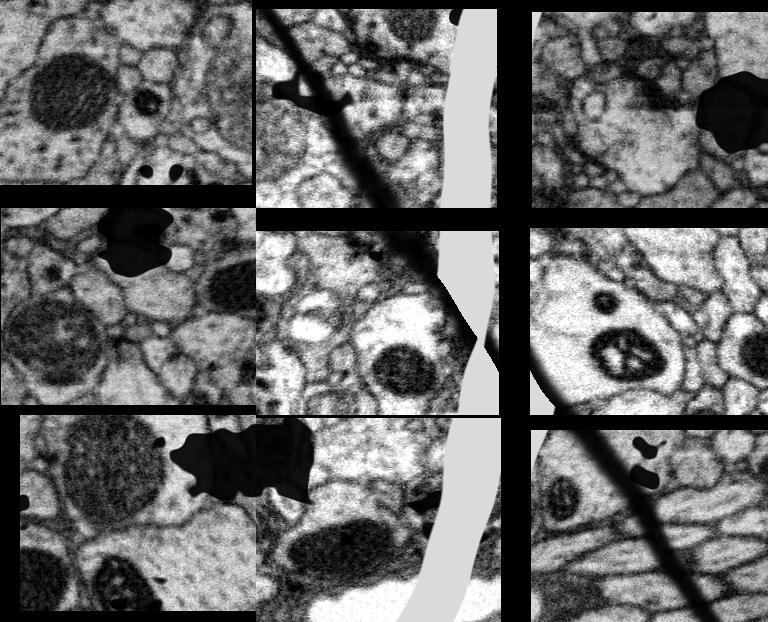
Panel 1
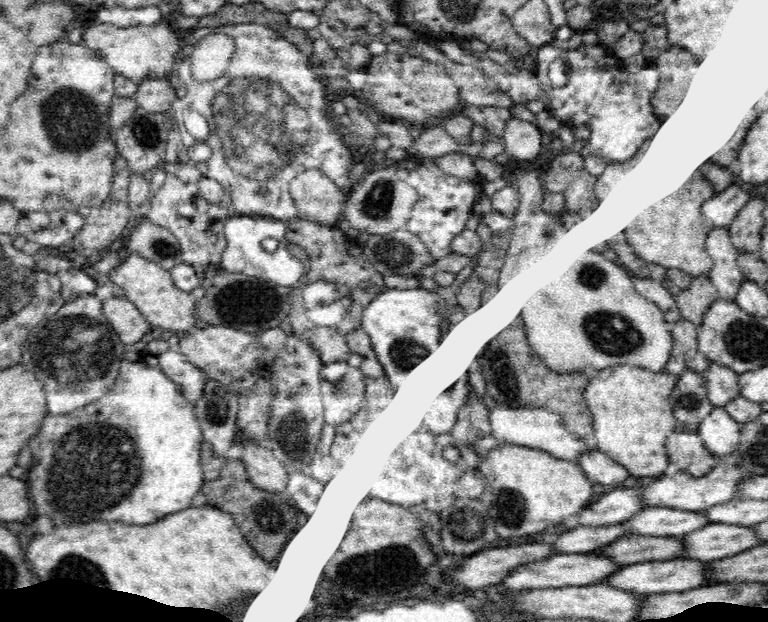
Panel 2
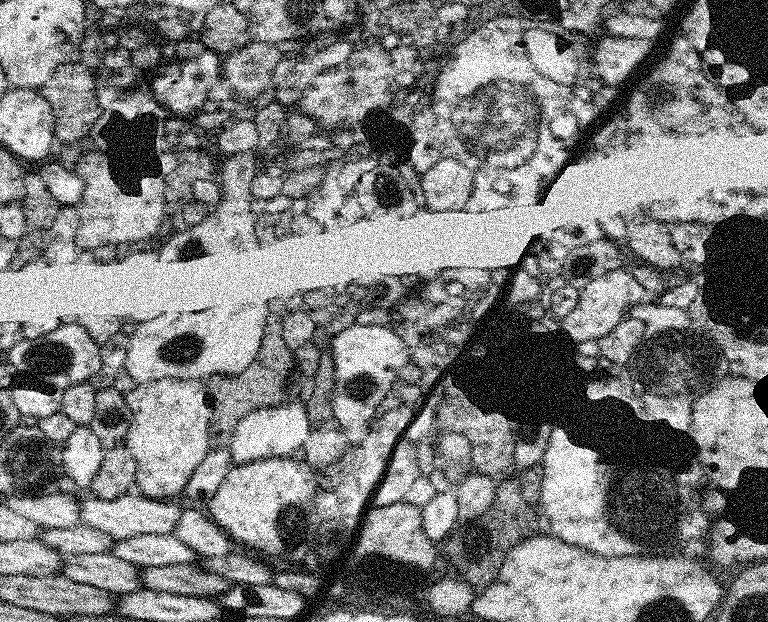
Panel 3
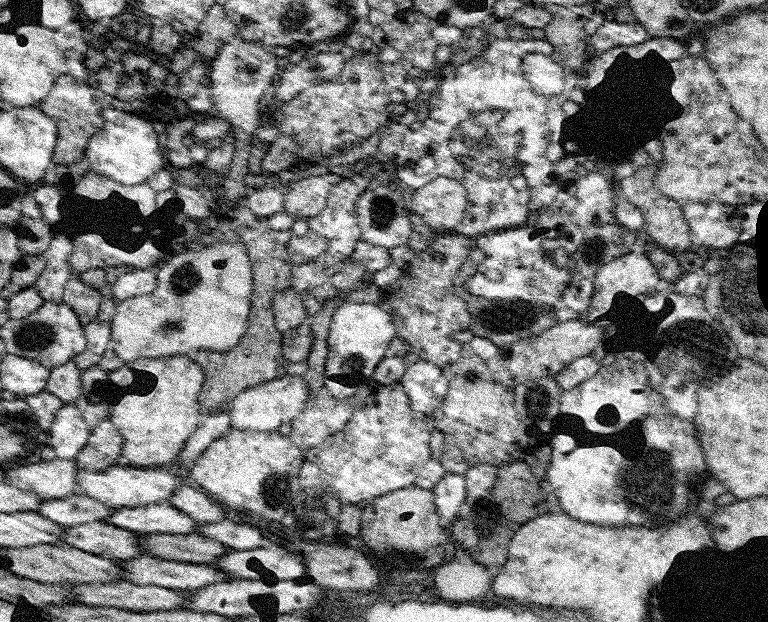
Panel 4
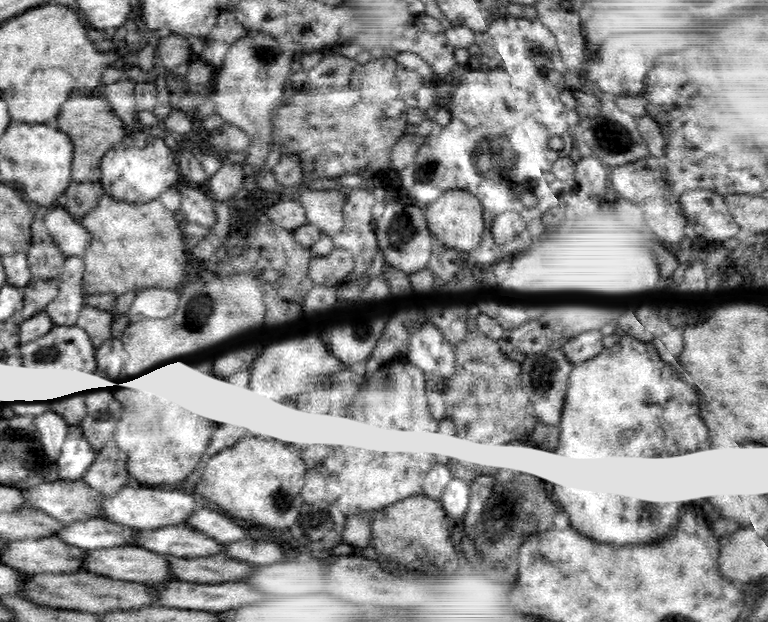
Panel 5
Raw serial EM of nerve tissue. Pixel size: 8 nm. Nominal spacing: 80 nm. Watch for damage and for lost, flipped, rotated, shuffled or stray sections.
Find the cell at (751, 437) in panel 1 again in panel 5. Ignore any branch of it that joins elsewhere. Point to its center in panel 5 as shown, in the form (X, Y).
(76, 458)

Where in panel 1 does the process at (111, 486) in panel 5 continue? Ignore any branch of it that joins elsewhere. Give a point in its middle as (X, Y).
(693, 466)

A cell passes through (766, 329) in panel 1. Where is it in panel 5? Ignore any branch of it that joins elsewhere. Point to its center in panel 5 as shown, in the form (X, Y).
(66, 354)

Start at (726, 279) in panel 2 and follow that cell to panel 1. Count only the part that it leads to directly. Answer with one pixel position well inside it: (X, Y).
(740, 292)

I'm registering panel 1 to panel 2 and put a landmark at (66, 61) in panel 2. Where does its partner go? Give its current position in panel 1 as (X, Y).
(74, 35)

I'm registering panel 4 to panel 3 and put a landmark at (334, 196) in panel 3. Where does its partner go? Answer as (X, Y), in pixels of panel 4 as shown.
(329, 215)

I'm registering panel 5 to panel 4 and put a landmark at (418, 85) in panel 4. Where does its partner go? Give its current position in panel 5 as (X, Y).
(432, 90)

